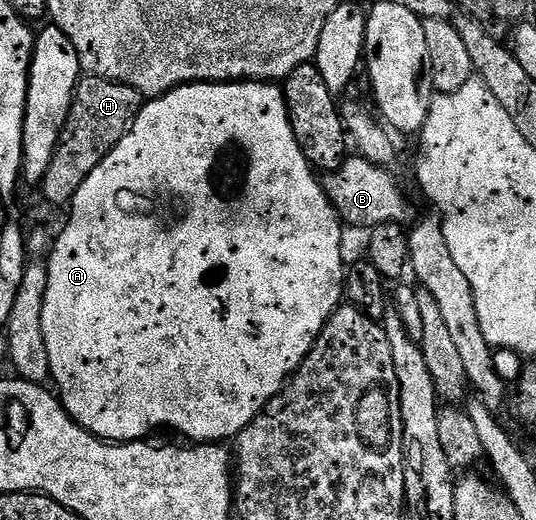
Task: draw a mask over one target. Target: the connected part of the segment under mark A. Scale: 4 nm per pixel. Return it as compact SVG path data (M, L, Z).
M190 82L187 86L179 86L175 90L170 90L167 94L162 94L159 98L152 98L139 111L135 117L135 122L127 135L112 148L89 172L85 184L77 188L77 192L72 196L69 203L71 215L67 218L67 223L63 226L63 231L57 234L53 245L49 251L49 257L45 265L49 276L49 288L45 288L45 308L41 312L41 328L45 336L45 352L49 352L49 368L51 369L50 381L55 382L54 389L57 397L67 410L67 414L78 426L85 428L95 437L103 439L112 444L122 444L124 442L138 442L148 437L150 430L155 430L158 426L168 426L171 430L176 430L179 434L184 434L186 441L191 444L223 444L228 440L239 437L241 431L248 426L256 416L261 413L287 385L288 380L297 372L297 368L309 356L313 348L316 336L323 331L325 324L330 320L331 313L338 310L345 298L345 261L343 262L343 230L345 223L339 217L337 208L329 200L323 183L317 177L311 161L301 152L301 144L297 144L297 136L291 127L291 117L287 111L287 101L283 99L283 91L273 82Z

